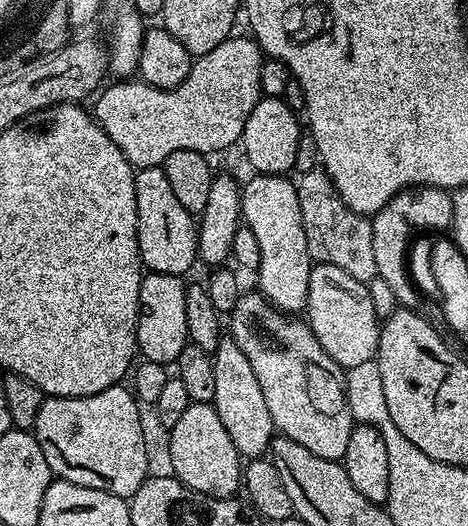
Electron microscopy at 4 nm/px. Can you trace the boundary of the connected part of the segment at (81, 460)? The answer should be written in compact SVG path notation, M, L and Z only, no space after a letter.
M117 385L102 389L102 393L94 393L90 397L45 397L42 409L38 409L34 434L53 476L70 481L74 485L82 485L86 489L102 489L120 499L128 499L144 484L144 480L149 478L145 442L139 421L139 402L127 386Z

